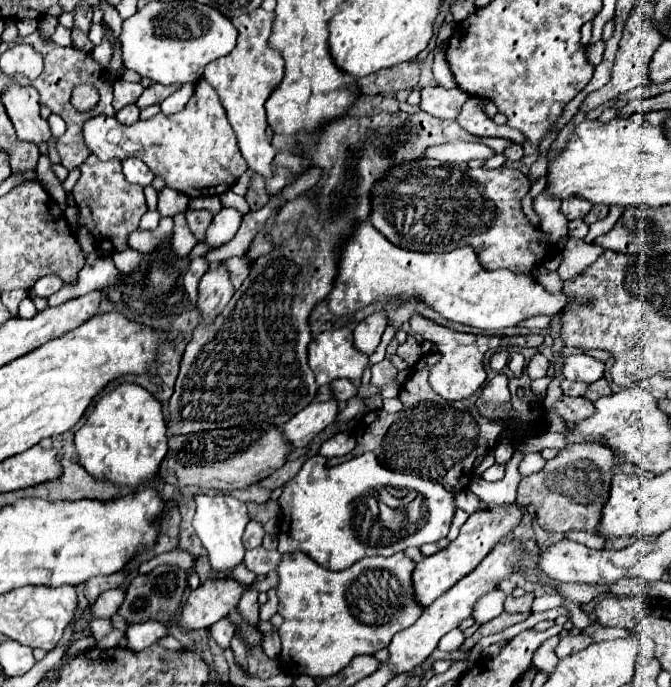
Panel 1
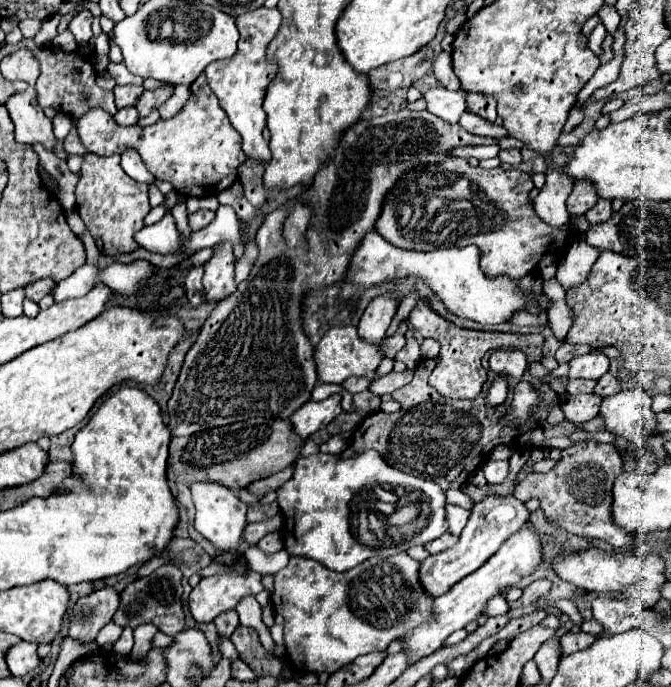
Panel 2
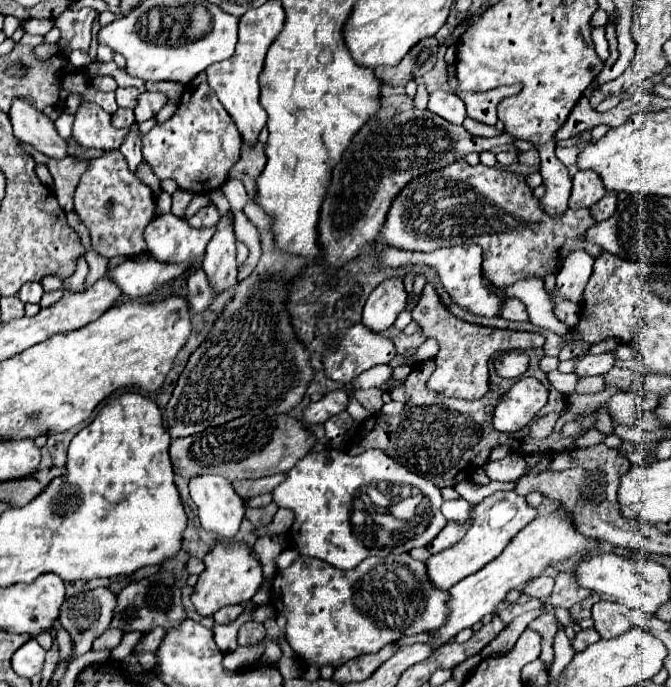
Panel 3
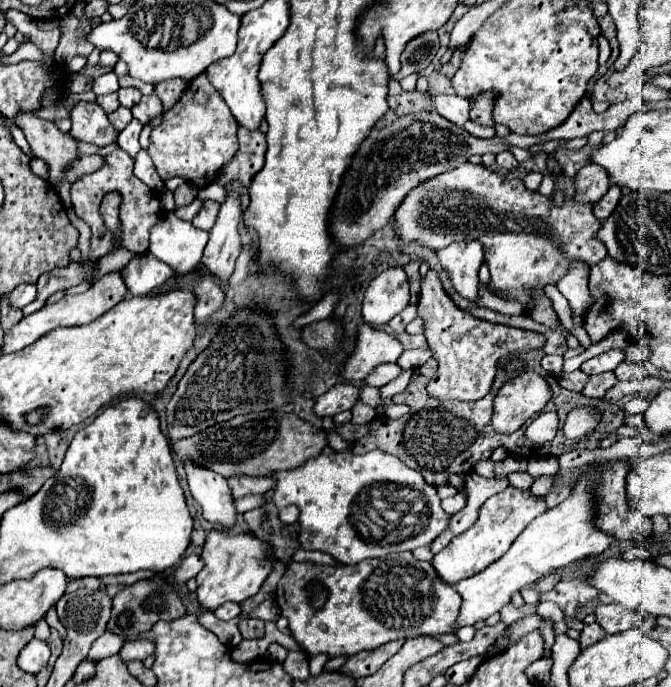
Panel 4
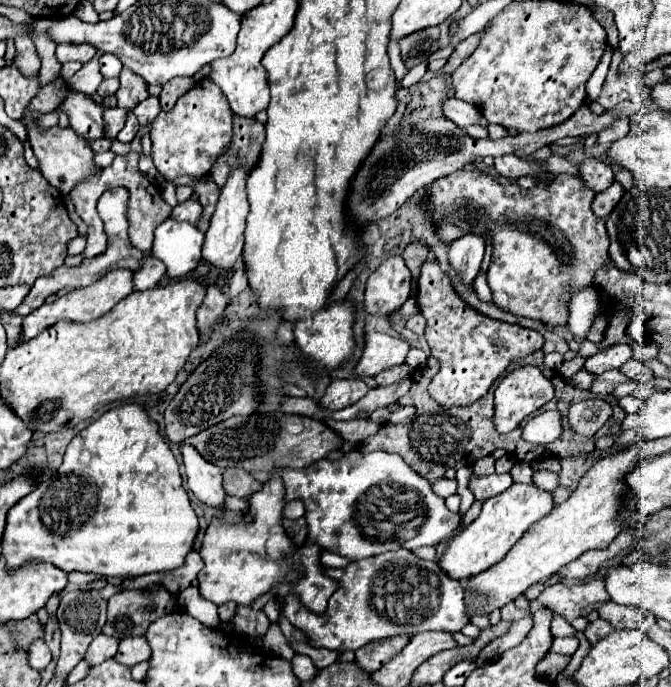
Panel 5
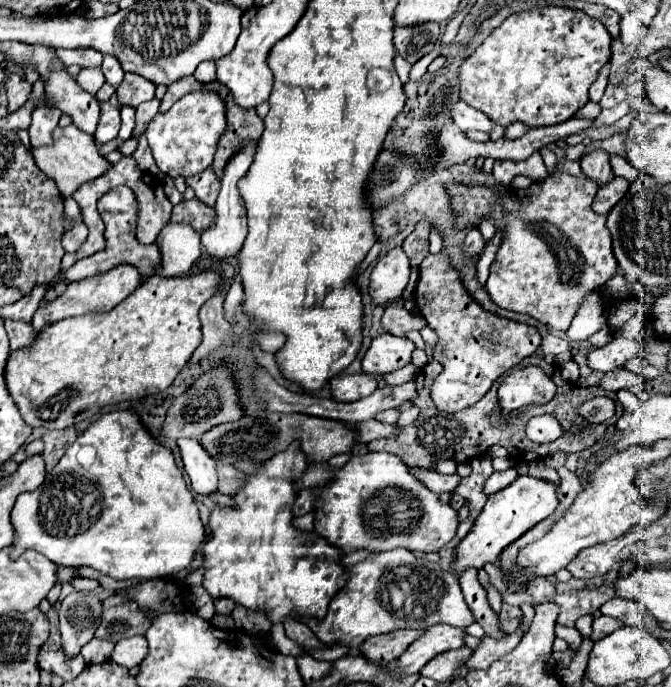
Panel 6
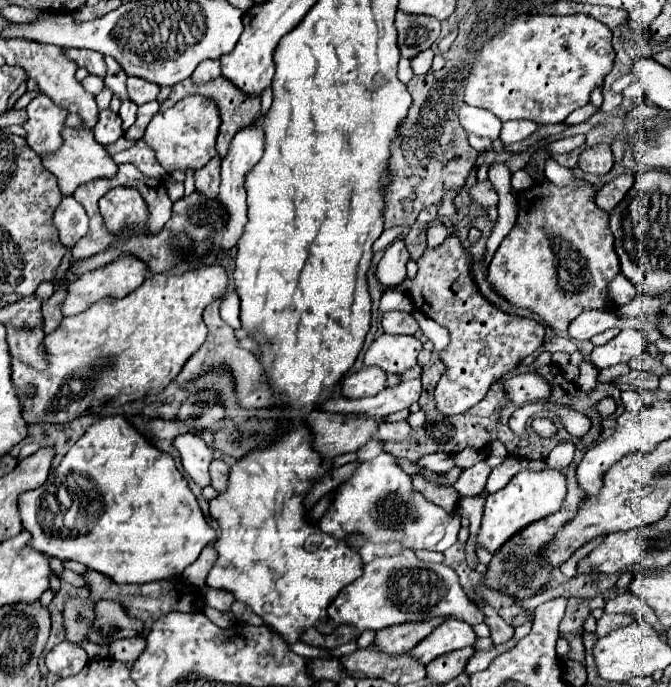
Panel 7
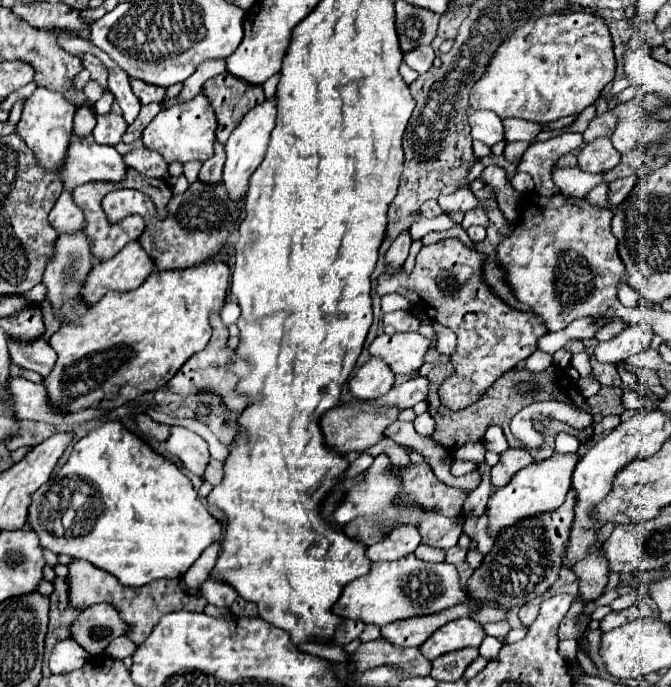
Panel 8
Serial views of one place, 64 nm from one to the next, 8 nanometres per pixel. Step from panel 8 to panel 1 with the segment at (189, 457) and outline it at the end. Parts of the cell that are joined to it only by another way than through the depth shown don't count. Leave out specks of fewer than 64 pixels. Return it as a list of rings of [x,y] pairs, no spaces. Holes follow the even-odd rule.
[[[200,496],[196,498],[196,516],[194,516],[194,530],[198,538],[202,540],[204,548],[208,550],[208,560],[212,570],[218,574],[220,580],[232,578],[232,570],[242,562],[244,558],[244,546],[242,546],[242,534],[246,524],[250,522],[246,504],[232,498],[232,496]]]

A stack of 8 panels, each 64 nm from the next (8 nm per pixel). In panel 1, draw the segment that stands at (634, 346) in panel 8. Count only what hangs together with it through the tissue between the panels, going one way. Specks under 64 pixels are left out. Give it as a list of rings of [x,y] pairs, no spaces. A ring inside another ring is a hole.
[[[576,354],[576,356],[568,356],[562,364],[562,376],[566,380],[578,380],[578,382],[596,382],[598,378],[602,378],[604,374],[604,362],[594,360],[586,354]]]

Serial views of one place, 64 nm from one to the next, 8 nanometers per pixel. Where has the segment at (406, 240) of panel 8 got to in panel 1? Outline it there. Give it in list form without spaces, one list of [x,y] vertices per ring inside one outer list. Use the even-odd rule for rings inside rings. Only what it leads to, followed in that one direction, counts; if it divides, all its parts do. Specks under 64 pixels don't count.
[[[374,312],[368,316],[364,322],[360,322],[354,328],[354,346],[362,354],[374,354],[374,350],[380,344],[380,338],[386,330],[386,314],[384,312]]]

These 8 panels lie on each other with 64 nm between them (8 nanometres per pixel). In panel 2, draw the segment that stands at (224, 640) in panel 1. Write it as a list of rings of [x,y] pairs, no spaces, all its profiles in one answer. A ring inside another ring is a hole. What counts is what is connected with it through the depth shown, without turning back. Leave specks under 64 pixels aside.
[[[230,610],[230,612],[220,614],[220,618],[216,618],[214,624],[216,624],[218,636],[228,638],[238,628],[238,614],[236,614],[236,610]]]

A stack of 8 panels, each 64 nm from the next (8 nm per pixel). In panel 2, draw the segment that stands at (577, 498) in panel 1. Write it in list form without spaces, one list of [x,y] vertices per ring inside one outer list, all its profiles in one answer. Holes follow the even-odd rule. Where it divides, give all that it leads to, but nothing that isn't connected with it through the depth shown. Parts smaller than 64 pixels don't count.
[[[580,442],[562,450],[560,462],[544,474],[528,474],[516,486],[516,498],[526,502],[530,498],[540,500],[544,516],[554,526],[582,536],[582,538],[600,538],[616,548],[632,548],[634,536],[624,534],[618,526],[612,526],[610,504],[612,504],[612,484],[622,472],[622,458],[612,444]]]

